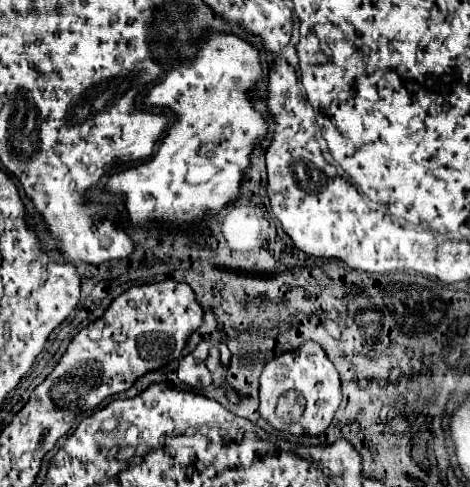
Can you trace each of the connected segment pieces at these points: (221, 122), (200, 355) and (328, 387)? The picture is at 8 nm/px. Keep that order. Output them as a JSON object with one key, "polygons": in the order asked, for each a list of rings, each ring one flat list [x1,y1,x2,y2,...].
{"polygons":[[[209,33,209,39,205,39,199,45,195,61,199,63,199,73,201,73,201,77,197,77,197,81,193,83,195,89,191,89,191,85,187,89,181,87,175,89,171,83,169,85,161,83,153,87,145,97,147,105,167,107,175,111,175,125,169,127,169,135,165,135,155,157,151,157,141,167,133,167,111,177,107,183,107,189,111,193,125,197,125,209,135,225,143,225,145,221,151,219,187,225,189,221,203,217,205,211,219,211,229,201,235,201,239,195,239,185,245,175,245,169,249,167,249,155,255,143,259,143,265,137,267,123,263,115,253,109,247,97,247,91,255,85,255,81,261,79,257,49,237,35]],[[212,339,201,341,193,353,179,359,179,369,177,369,179,379,193,389,203,389,213,383,213,377,211,377,209,369,205,367,205,359,207,359,211,347,217,347,223,365,230,366,232,353,223,341]],[[303,343,293,351,271,357,259,377,259,413,277,431,291,435,321,435,341,403,339,373,317,343]]]}

